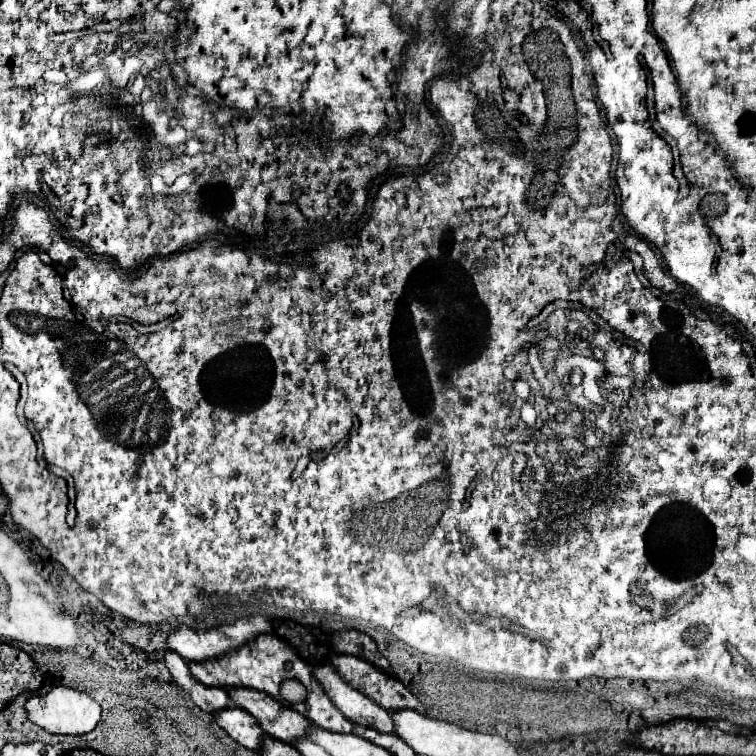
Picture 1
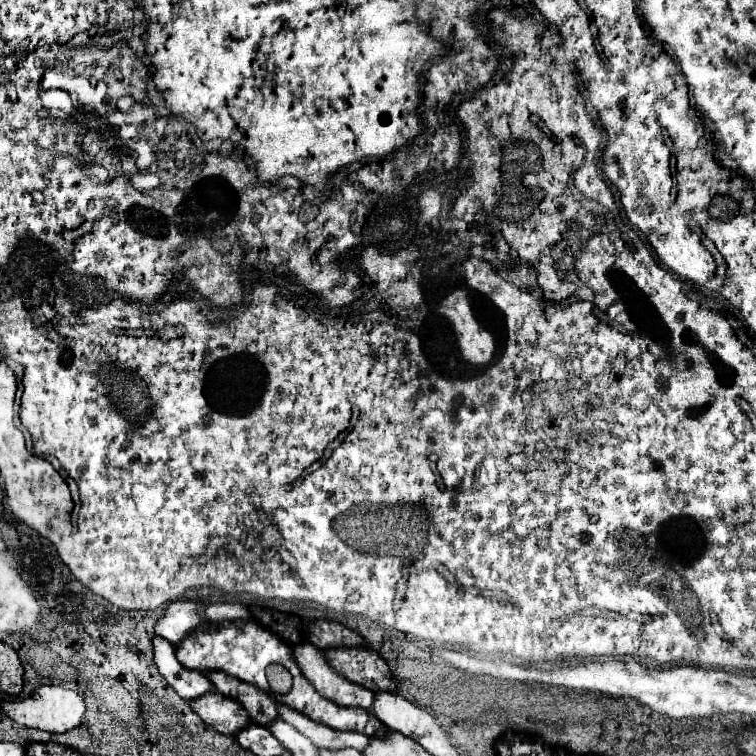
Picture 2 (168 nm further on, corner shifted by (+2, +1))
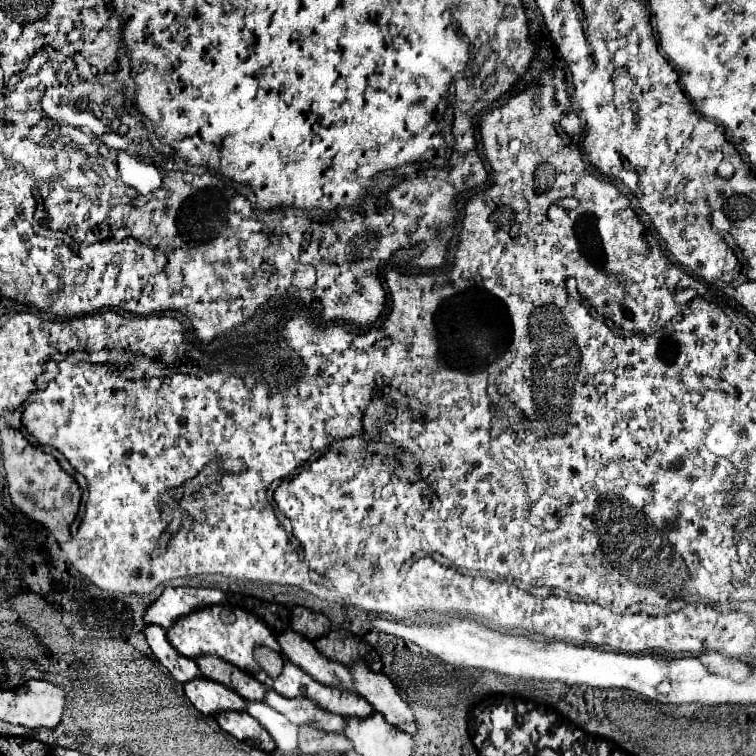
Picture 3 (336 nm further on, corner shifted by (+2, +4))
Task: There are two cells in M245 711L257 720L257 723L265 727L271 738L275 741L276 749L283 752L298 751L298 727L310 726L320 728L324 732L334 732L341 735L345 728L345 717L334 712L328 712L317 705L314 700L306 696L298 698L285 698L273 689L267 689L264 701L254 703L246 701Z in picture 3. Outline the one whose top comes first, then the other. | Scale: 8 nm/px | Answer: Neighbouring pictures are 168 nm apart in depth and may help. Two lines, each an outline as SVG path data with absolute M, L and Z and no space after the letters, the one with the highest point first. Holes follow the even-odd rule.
M267 689L264 701L271 708L288 718L291 723L299 726L320 728L324 732L341 735L345 728L345 717L328 712L306 696L285 698L273 689Z
M246 701L245 711L265 727L275 741L276 749L283 752L298 751L298 727L265 701Z

